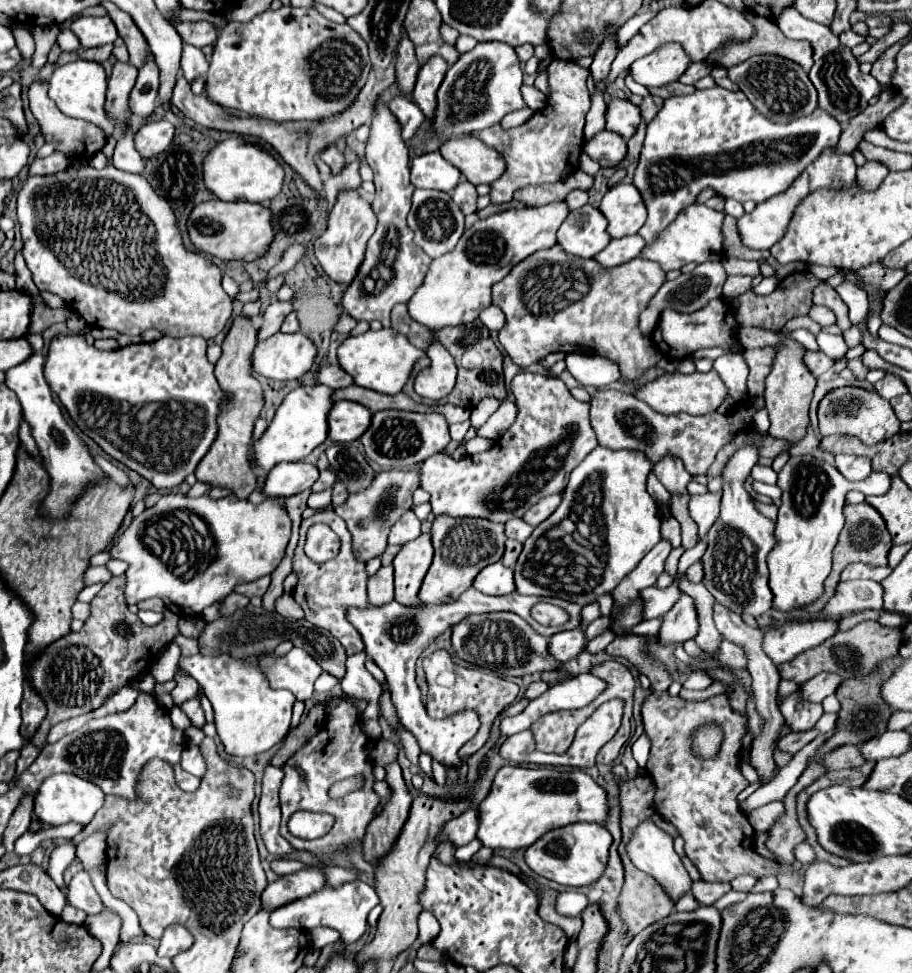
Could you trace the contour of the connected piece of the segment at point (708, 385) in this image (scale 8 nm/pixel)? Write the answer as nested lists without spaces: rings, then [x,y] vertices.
[[[710,370],[706,374],[702,374],[702,372],[662,374],[656,380],[640,384],[634,388],[634,396],[638,400],[646,402],[650,408],[654,408],[660,414],[678,414],[678,412],[686,412],[686,414],[694,414],[694,416],[696,414],[708,414],[720,406],[720,402],[724,400],[726,394],[728,394],[728,388],[724,386],[724,382],[716,374],[716,370]]]

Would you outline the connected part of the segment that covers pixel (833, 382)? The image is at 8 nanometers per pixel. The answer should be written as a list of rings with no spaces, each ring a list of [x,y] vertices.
[[[846,357],[837,360],[831,370],[817,378],[816,388],[809,407],[809,417],[817,417],[819,402],[830,390],[849,385],[849,382],[839,375],[842,368],[846,368],[846,361]]]

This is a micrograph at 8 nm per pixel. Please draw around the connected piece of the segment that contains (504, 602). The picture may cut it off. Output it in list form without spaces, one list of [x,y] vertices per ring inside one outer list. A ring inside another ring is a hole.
[[[468,588],[456,602],[440,604],[440,606],[426,604],[422,608],[402,608],[402,606],[398,606],[398,602],[390,602],[390,604],[386,604],[382,608],[374,608],[374,606],[368,606],[366,610],[350,608],[350,612],[348,612],[348,620],[362,634],[362,640],[366,644],[366,654],[386,674],[386,684],[388,684],[388,690],[390,690],[390,696],[392,696],[392,704],[396,708],[396,716],[400,718],[400,724],[410,728],[410,732],[416,736],[416,740],[418,740],[418,744],[420,744],[420,748],[424,752],[432,754],[432,758],[436,758],[438,762],[448,764],[448,766],[458,766],[460,764],[458,750],[460,750],[460,746],[464,742],[468,742],[476,734],[480,722],[478,722],[476,712],[472,712],[472,710],[460,712],[460,714],[444,718],[444,720],[430,718],[426,714],[426,708],[424,708],[424,702],[422,702],[422,696],[420,696],[420,688],[416,684],[414,664],[416,664],[418,656],[422,654],[422,650],[440,632],[444,632],[446,628],[458,624],[468,614],[482,614],[482,612],[514,612],[520,618],[524,618],[542,636],[554,636],[554,634],[558,634],[562,630],[574,630],[574,628],[580,626],[580,608],[578,608],[578,604],[570,604],[570,602],[564,602],[560,598],[524,596],[524,594],[518,594],[518,592],[512,592],[512,594],[506,594],[506,596],[486,596],[486,594],[478,592],[476,588]],[[536,602],[549,602],[564,608],[568,612],[570,620],[566,624],[562,624],[562,626],[556,626],[556,628],[540,626],[536,620],[530,618],[530,608]]]

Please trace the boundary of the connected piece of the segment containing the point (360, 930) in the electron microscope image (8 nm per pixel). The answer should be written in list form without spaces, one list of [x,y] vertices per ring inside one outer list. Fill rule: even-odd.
[[[352,880],[352,882],[346,882],[336,888],[324,886],[320,892],[314,892],[310,896],[304,896],[294,902],[288,902],[280,908],[274,908],[270,912],[270,926],[272,928],[302,928],[302,930],[316,928],[316,926],[328,926],[328,928],[334,928],[336,932],[340,932],[340,942],[346,948],[348,944],[356,942],[364,934],[366,916],[376,905],[378,905],[378,896],[372,890],[372,886],[368,886],[360,880],[360,892],[358,892],[358,882]]]

